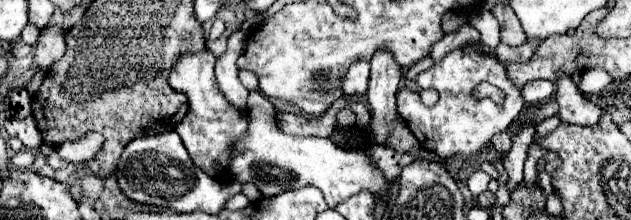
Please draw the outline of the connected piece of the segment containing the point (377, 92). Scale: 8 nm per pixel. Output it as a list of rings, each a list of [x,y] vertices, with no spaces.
[[[380,50],[372,56],[370,60],[370,86],[368,86],[368,102],[370,102],[370,114],[372,114],[372,122],[368,126],[368,130],[372,132],[372,140],[376,144],[382,144],[386,140],[392,142],[392,148],[396,152],[406,152],[410,146],[416,144],[416,138],[412,136],[412,132],[406,128],[406,124],[396,122],[398,118],[398,110],[396,110],[396,92],[400,88],[400,80],[402,80],[402,68],[396,64],[394,56],[388,50]]]

